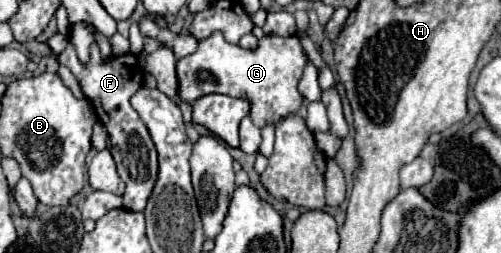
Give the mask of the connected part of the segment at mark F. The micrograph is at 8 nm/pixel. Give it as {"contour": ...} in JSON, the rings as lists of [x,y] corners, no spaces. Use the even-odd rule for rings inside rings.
{"contour":[[[69,44],[67,50],[57,56],[57,60],[59,60],[59,64],[67,66],[73,72],[73,76],[79,80],[85,98],[93,104],[93,110],[95,110],[99,122],[109,132],[111,154],[115,158],[119,178],[127,184],[125,194],[123,194],[123,208],[133,210],[133,212],[143,212],[145,204],[153,192],[153,186],[155,186],[155,180],[159,174],[159,164],[157,164],[157,150],[149,136],[149,130],[143,124],[143,120],[139,118],[139,114],[129,104],[129,98],[143,84],[143,72],[139,68],[135,68],[135,66],[139,66],[137,58],[133,54],[123,54],[123,56],[113,56],[109,62],[103,62],[99,56],[97,44],[93,44],[91,60],[87,64],[83,64],[83,62],[79,62],[73,46]]]}

